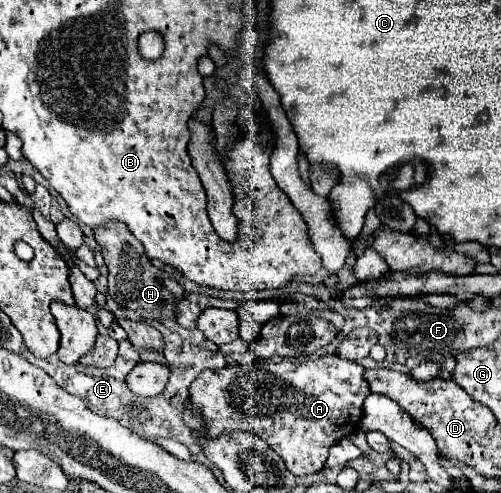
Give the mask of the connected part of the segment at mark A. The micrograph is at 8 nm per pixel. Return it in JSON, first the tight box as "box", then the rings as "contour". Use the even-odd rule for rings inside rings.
{"box":[189,355,371,475],"contour":[[[323,355],[315,361],[305,363],[251,363],[237,367],[223,367],[219,371],[201,371],[189,387],[191,407],[203,417],[203,435],[207,439],[217,439],[235,431],[253,431],[267,445],[283,457],[287,469],[293,475],[313,475],[321,471],[329,447],[343,437],[349,437],[361,421],[363,399],[371,393],[369,383],[363,377],[365,367],[355,361],[339,359],[337,355]]]}

